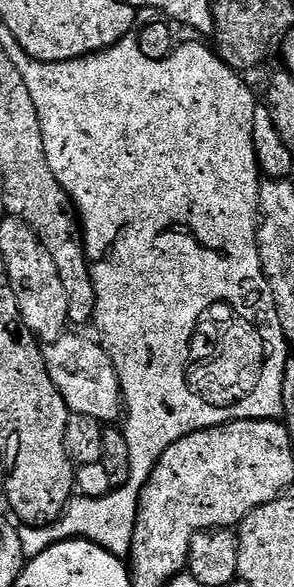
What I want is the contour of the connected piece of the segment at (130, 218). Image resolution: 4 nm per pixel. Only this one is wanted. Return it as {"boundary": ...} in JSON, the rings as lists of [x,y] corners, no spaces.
{"boundary":[[[124,39],[118,44],[103,52],[76,57],[74,61],[36,61],[34,59],[26,62],[27,66],[19,69],[21,79],[25,81],[25,87],[29,87],[29,95],[33,97],[33,107],[37,107],[37,119],[41,119],[41,135],[45,139],[45,159],[49,159],[49,167],[57,179],[57,183],[71,199],[71,204],[77,210],[78,220],[81,222],[81,240],[83,248],[87,251],[87,260],[91,267],[91,282],[95,288],[95,315],[94,324],[99,324],[103,332],[102,344],[111,354],[111,362],[119,376],[119,391],[122,404],[125,406],[127,425],[125,432],[129,451],[131,452],[131,474],[127,481],[118,487],[112,488],[110,493],[103,497],[85,497],[82,495],[72,496],[63,509],[63,513],[50,525],[29,525],[19,529],[19,538],[23,548],[24,558],[30,559],[41,555],[49,546],[59,541],[74,541],[82,539],[97,543],[103,549],[116,555],[128,552],[131,537],[135,533],[135,520],[139,514],[139,497],[151,478],[151,472],[155,470],[155,464],[165,455],[165,451],[177,439],[181,439],[190,433],[196,433],[202,429],[209,429],[212,422],[220,422],[221,418],[215,411],[204,405],[203,401],[194,401],[191,393],[183,389],[186,379],[183,377],[183,369],[189,364],[188,361],[167,361],[169,349],[171,353],[179,353],[179,315],[183,311],[193,311],[190,296],[195,291],[201,291],[199,287],[209,285],[235,285],[239,287],[241,279],[267,279],[263,274],[263,264],[259,254],[259,191],[261,188],[261,170],[259,161],[255,157],[253,147],[253,123],[255,117],[255,106],[257,98],[251,94],[251,89],[242,81],[240,74],[223,61],[218,52],[206,49],[203,45],[183,45],[175,47],[167,58],[160,61],[150,61],[140,56],[134,40]]]}

